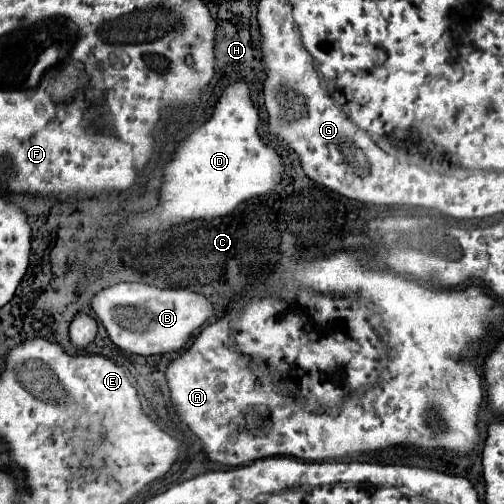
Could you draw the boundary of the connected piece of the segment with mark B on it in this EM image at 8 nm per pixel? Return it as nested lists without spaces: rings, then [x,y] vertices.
[[[116,283],[106,287],[90,299],[90,307],[102,321],[112,343],[136,355],[180,351],[188,339],[214,315],[212,305],[204,295],[188,289],[158,289],[144,283]]]

